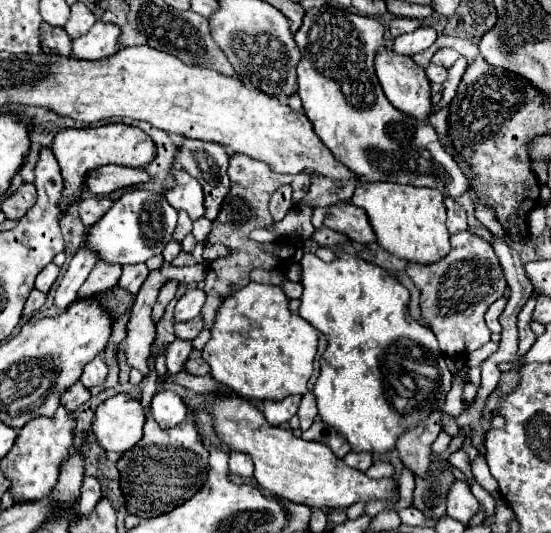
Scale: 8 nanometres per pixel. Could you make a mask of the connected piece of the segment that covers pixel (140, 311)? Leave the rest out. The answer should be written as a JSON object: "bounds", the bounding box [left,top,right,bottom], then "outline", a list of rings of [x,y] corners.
{"bounds":[124,262,206,376],"outline":[[[168,262],[162,264],[162,268],[158,270],[152,270],[148,274],[148,278],[144,280],[144,284],[140,286],[138,290],[138,296],[136,296],[136,304],[134,304],[134,310],[132,310],[132,316],[130,316],[130,322],[128,322],[128,336],[126,336],[126,344],[124,344],[124,356],[126,356],[126,364],[132,366],[132,368],[138,368],[144,376],[148,374],[148,354],[150,354],[150,346],[154,342],[154,336],[156,336],[156,326],[152,322],[152,306],[156,304],[156,298],[158,298],[158,292],[162,288],[162,284],[166,280],[178,280],[178,282],[202,282],[206,276],[206,264],[194,264],[190,268],[176,268]]]}

